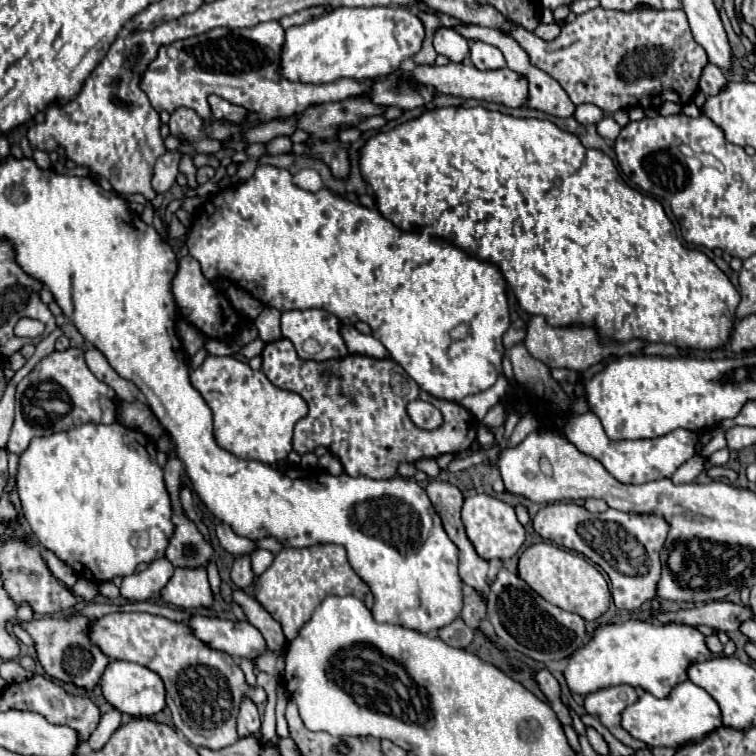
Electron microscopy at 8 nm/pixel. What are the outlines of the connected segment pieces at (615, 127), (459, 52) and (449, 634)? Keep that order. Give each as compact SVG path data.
M611 116L604 117L599 123L597 123L596 127L599 135L610 141L615 141L621 131L621 127Z
M439 29L435 35L435 51L453 63L461 63L469 55L469 43L455 29Z
M459 617L459 619L455 619L453 623L449 623L447 627L439 629L439 631L437 631L437 637L439 637L441 641L445 641L447 645L451 645L451 647L465 649L465 647L473 641L473 629L467 627L467 625L463 623L463 619Z

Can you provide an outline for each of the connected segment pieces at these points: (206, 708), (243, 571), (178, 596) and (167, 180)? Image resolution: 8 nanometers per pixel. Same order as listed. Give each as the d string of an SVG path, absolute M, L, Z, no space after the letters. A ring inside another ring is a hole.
M109 613L93 621L89 629L91 641L111 659L133 661L159 673L167 689L167 707L171 709L175 729L183 733L193 745L223 749L233 745L237 735L237 713L245 697L256 705L267 700L263 687L249 687L241 667L231 655L211 649L199 641L189 625L169 621L149 613ZM227 683L231 701L227 701Z
M241 555L241 557L235 557L235 563L231 567L231 579L233 583L239 587L239 589L245 589L247 585L251 585L253 581L253 571L251 571L251 561L249 561L249 555Z
M177 569L161 591L161 599L181 609L209 607L213 603L213 593L207 581L207 569Z
M165 153L157 159L155 171L153 171L153 189L157 193L165 193L171 189L171 185L175 183L175 177L179 173L177 163L179 163L181 153Z

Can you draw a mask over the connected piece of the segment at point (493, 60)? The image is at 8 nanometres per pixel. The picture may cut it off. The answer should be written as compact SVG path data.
M475 41L471 45L471 61L477 69L503 69L505 67L505 57L503 53L493 47L493 45L487 45L483 41Z

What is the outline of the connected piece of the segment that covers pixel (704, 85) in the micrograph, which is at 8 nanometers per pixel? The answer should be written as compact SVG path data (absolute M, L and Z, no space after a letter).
M705 65L705 69L701 71L701 81L699 81L699 89L705 95L717 95L723 87L725 87L727 79L723 75L721 69L717 69L717 65Z

